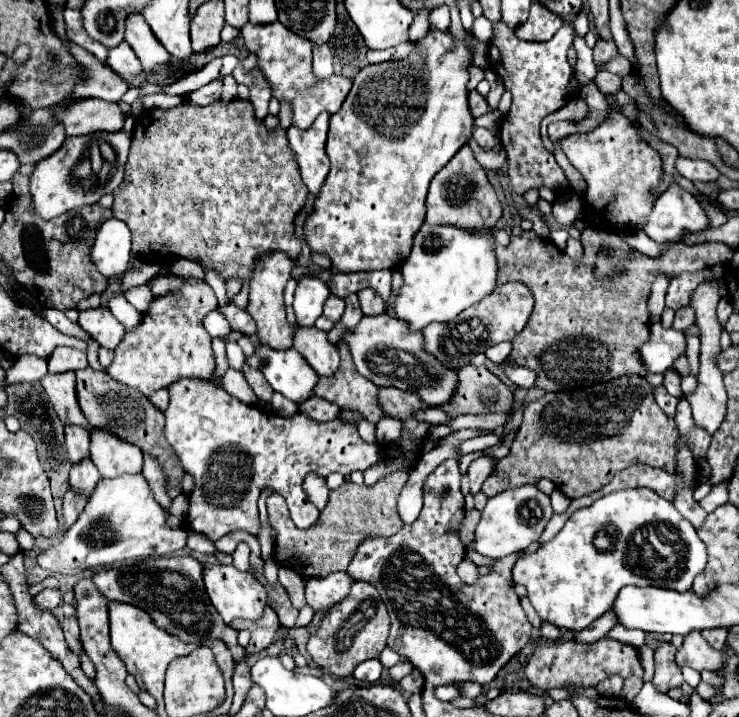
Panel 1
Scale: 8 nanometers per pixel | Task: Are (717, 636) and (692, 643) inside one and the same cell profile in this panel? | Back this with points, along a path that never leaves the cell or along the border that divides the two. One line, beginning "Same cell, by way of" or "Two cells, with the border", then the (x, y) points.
Two cells, with the border (701, 631), (703, 638), (705, 638), (705, 640), (707, 640), (707, 642), (713, 648), (715, 648), (715, 650), (720, 651)

